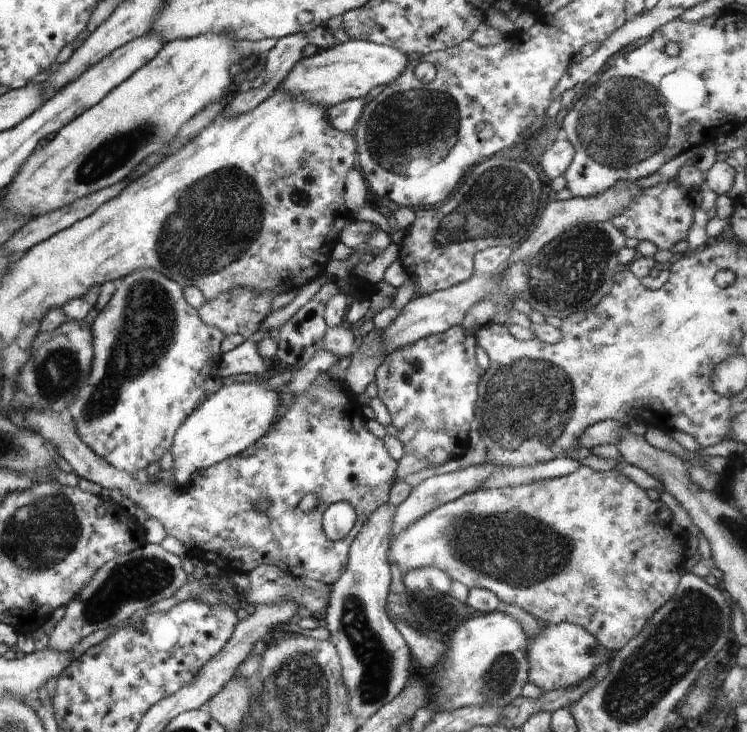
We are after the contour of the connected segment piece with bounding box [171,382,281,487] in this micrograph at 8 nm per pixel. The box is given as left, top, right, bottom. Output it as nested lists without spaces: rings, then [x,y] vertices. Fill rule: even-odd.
[[[240,382],[223,385],[218,392],[209,394],[204,403],[190,414],[178,428],[173,439],[174,480],[184,487],[198,471],[219,464],[226,458],[240,455],[249,446],[263,438],[280,418],[281,398],[277,390],[265,388],[265,383]]]

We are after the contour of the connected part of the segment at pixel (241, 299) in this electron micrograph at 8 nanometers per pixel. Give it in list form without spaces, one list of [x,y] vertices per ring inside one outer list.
[[[239,287],[206,301],[197,312],[206,325],[218,328],[225,336],[240,334],[248,339],[269,316],[274,296],[273,291],[256,295]]]

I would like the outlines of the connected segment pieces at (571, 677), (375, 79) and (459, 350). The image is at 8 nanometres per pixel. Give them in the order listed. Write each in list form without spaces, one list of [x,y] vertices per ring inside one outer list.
[[[562,622],[556,625],[543,624],[542,630],[540,635],[530,636],[527,654],[530,664],[529,682],[544,693],[578,686],[580,682],[590,679],[609,660],[608,651],[580,626]]]
[[[351,39],[322,50],[315,56],[302,58],[287,74],[280,87],[299,99],[328,108],[359,97],[368,99],[373,87],[396,81],[408,64],[408,55],[395,47]]]
[[[456,326],[446,330],[443,334],[437,333],[436,335],[431,335],[427,338],[422,338],[414,344],[409,346],[395,349],[392,353],[388,353],[384,358],[383,362],[378,366],[375,373],[374,381],[376,381],[376,386],[378,387],[378,399],[386,406],[389,414],[392,418],[392,425],[398,429],[398,438],[404,447],[406,454],[412,454],[413,458],[425,459],[432,466],[444,465],[447,461],[454,458],[464,456],[466,452],[471,448],[469,446],[469,432],[470,429],[474,427],[474,414],[476,414],[476,402],[478,401],[478,386],[480,383],[480,378],[483,370],[479,367],[476,361],[475,349],[477,348],[477,343],[475,340],[474,331],[464,329],[463,326]]]

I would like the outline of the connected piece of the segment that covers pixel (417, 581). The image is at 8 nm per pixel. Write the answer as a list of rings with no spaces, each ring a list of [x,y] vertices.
[[[423,567],[410,570],[403,576],[403,584],[408,592],[424,592],[426,589],[449,593],[452,580],[438,568]]]

